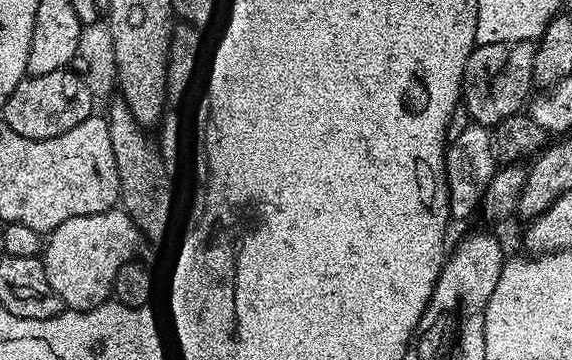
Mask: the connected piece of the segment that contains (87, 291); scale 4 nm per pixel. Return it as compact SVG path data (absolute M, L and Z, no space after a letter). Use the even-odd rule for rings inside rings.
M121 208L63 220L59 228L49 231L43 246L47 280L68 309L93 310L110 297L115 272L125 262L134 261L133 253L142 242L137 226Z

